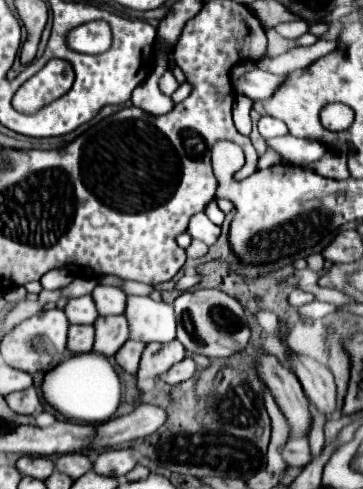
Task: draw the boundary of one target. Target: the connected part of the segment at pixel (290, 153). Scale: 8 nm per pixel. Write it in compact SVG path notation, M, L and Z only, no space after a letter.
M290 134L280 136L280 138L272 138L266 144L270 148L274 148L276 152L280 152L284 160L288 160L292 164L302 164L302 166L308 166L308 164L320 160L322 154L326 152L324 144L320 144L318 140L296 138Z

